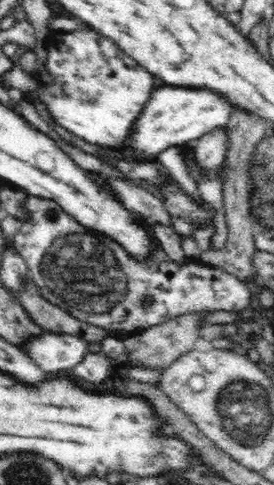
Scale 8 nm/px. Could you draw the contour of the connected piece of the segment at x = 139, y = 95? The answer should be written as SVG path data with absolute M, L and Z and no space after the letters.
M51 30L45 40L47 57L45 70L50 75L49 83L39 83L35 90L37 96L48 109L54 122L75 134L84 141L107 150L122 150L130 146L130 136L134 132L134 124L139 118L144 105L154 90L154 78L136 60L124 54L122 49L103 34L84 32L84 30L59 32Z

